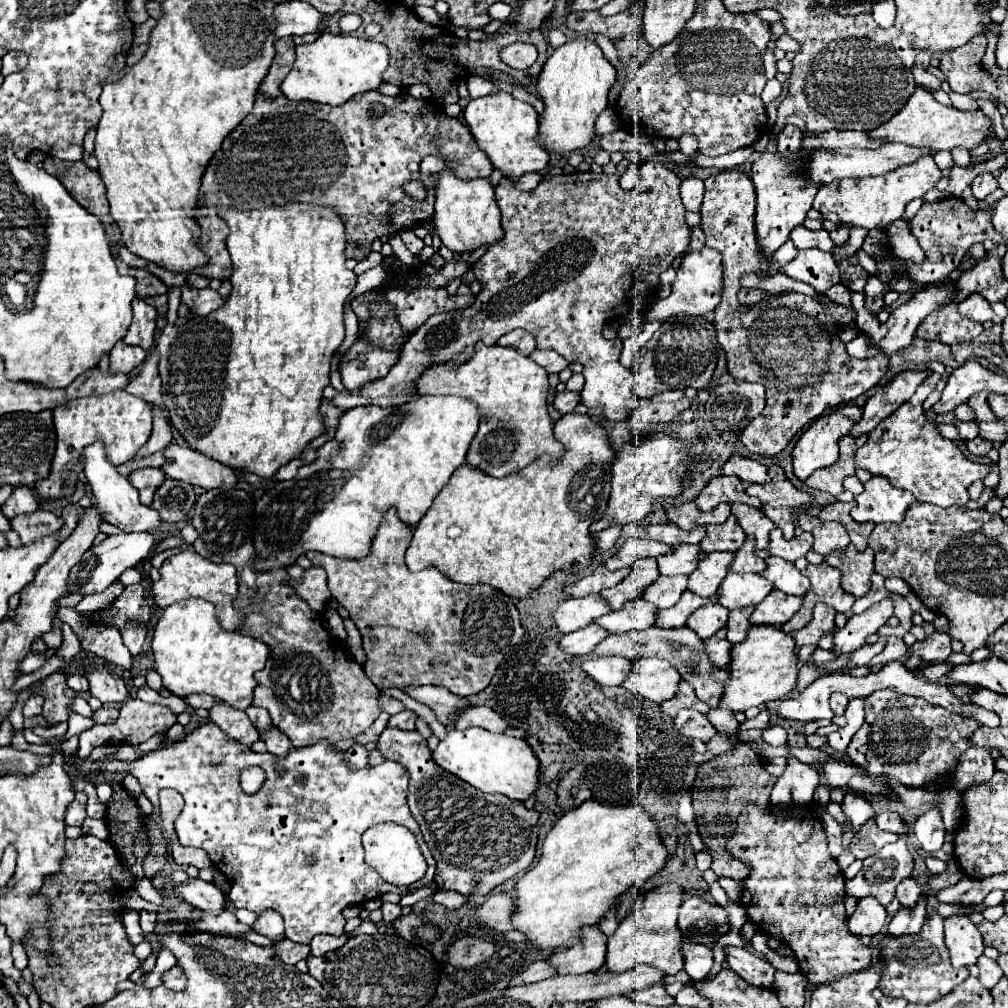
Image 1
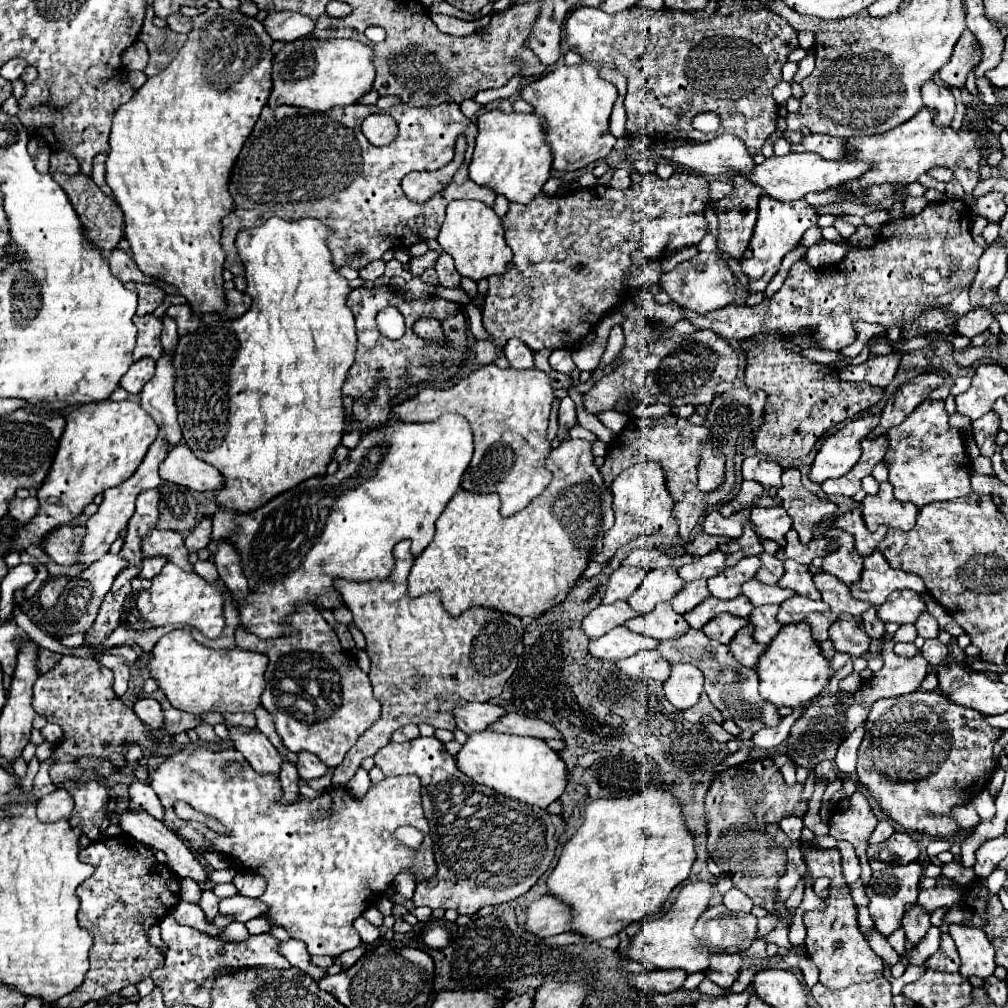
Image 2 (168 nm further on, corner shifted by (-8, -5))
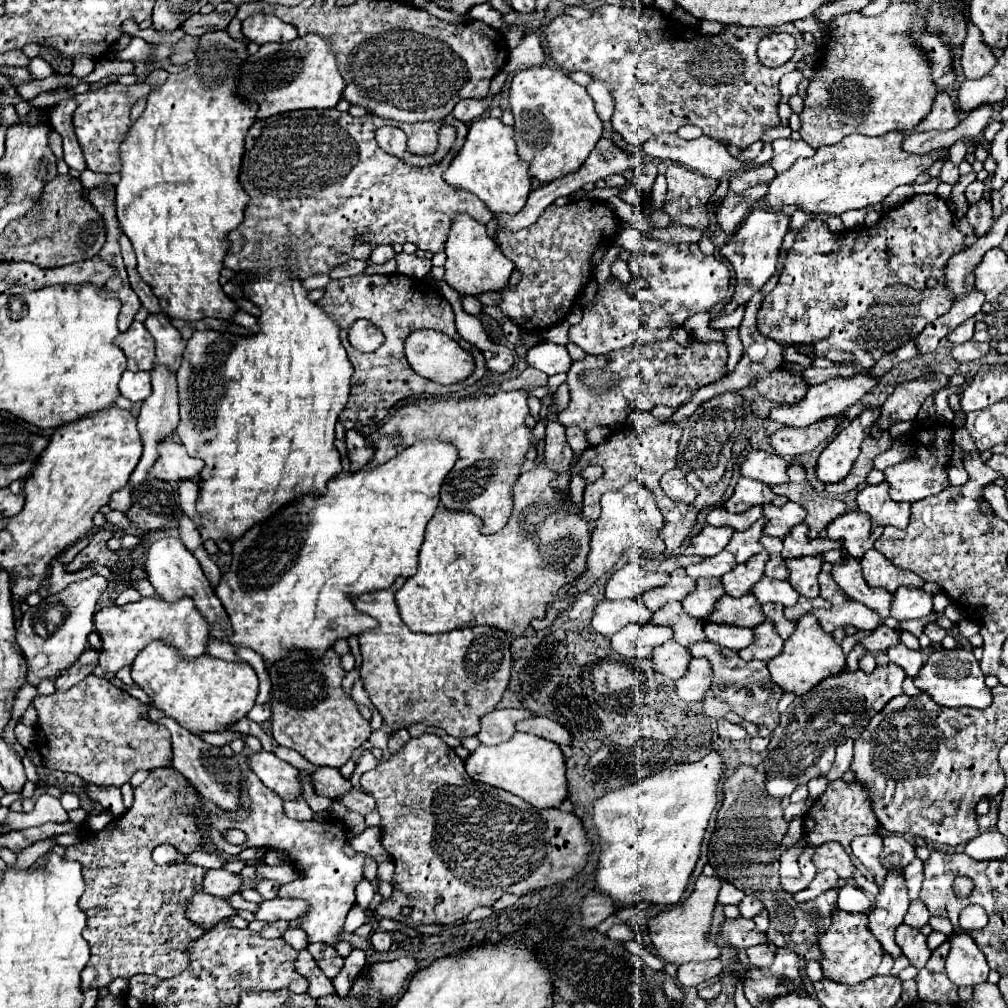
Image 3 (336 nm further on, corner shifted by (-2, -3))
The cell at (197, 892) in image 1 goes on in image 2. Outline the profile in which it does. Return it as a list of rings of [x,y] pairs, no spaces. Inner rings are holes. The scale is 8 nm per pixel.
[[[231,896],[231,898],[223,898],[219,902],[219,914],[233,916],[235,922],[247,922],[251,918],[265,914],[265,906],[261,906],[261,902],[257,902],[255,898]]]

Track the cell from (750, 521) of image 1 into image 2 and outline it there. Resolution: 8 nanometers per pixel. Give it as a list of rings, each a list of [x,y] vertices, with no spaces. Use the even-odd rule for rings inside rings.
[[[781,506],[777,508],[753,508],[751,524],[759,538],[775,540],[779,546],[785,546],[785,534],[791,530],[789,516]]]

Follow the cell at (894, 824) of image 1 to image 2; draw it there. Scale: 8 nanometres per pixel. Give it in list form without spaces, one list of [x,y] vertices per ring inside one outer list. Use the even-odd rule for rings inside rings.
[[[881,820],[879,824],[877,824],[877,828],[873,830],[873,834],[871,834],[871,842],[869,844],[873,844],[873,842],[881,842],[881,840],[887,840],[887,838],[891,838],[895,834],[895,826],[891,824],[891,822],[887,822],[887,820]]]

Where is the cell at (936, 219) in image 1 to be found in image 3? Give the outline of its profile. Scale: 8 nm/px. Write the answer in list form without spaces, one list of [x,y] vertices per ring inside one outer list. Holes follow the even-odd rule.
[[[915,194],[913,198],[909,198],[909,200],[905,200],[905,202],[901,202],[899,206],[895,206],[895,208],[891,208],[889,212],[885,212],[883,216],[881,216],[881,220],[873,226],[873,228],[867,228],[867,226],[859,226],[859,228],[853,228],[853,230],[847,230],[847,232],[841,232],[841,234],[835,234],[835,232],[831,232],[829,230],[829,226],[827,226],[827,222],[823,222],[823,220],[809,220],[801,230],[799,230],[799,234],[795,236],[795,244],[793,244],[793,248],[789,250],[789,254],[787,254],[787,260],[785,260],[785,268],[783,268],[783,272],[781,272],[781,278],[779,278],[779,282],[777,282],[777,286],[773,288],[773,292],[765,298],[765,304],[761,304],[761,308],[759,308],[759,314],[757,314],[757,328],[759,328],[759,332],[763,334],[763,336],[767,336],[767,338],[773,338],[775,342],[781,342],[781,344],[785,344],[785,346],[795,346],[795,344],[807,344],[807,346],[813,346],[815,348],[815,356],[819,356],[819,358],[827,358],[827,360],[831,360],[831,362],[835,362],[835,364],[841,364],[841,366],[833,366],[833,368],[817,368],[817,366],[809,366],[805,372],[803,372],[803,378],[805,378],[805,382],[809,384],[809,386],[815,386],[815,384],[819,384],[819,382],[825,382],[827,378],[833,378],[833,376],[855,376],[855,374],[861,374],[861,372],[867,372],[869,368],[873,368],[873,364],[881,358],[881,356],[885,356],[885,354],[889,354],[889,352],[893,352],[893,350],[897,350],[897,348],[901,348],[903,344],[907,344],[909,340],[913,340],[927,324],[931,324],[931,322],[935,322],[939,316],[943,316],[949,308],[951,308],[951,296],[947,296],[947,288],[943,288],[943,268],[945,268],[945,264],[947,264],[947,260],[953,256],[953,254],[957,254],[957,252],[961,252],[963,250],[963,234],[955,228],[955,224],[953,224],[953,214],[951,214],[951,210],[949,210],[949,206],[947,206],[947,202],[943,200],[943,198],[939,198],[937,194]]]

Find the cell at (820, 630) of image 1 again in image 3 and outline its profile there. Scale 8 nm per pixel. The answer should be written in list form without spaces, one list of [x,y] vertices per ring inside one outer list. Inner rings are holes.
[[[879,626],[879,628],[875,628],[867,638],[863,638],[861,644],[863,644],[865,650],[869,650],[869,652],[887,652],[891,646],[901,644],[901,638],[899,638],[899,634],[895,632],[895,628]]]

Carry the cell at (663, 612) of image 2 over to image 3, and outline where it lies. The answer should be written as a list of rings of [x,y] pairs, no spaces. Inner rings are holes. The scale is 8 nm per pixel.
[[[671,602],[671,604],[665,604],[663,610],[655,612],[651,616],[651,622],[653,624],[659,624],[659,626],[669,626],[673,628],[675,632],[675,640],[683,646],[691,646],[695,642],[701,642],[705,640],[705,632],[703,632],[703,626],[705,626],[705,620],[703,618],[693,618],[689,616],[681,602]]]

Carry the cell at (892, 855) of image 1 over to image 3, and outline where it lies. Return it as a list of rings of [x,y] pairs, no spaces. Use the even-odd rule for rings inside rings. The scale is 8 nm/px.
[[[889,870],[885,884],[875,896],[875,906],[869,912],[869,930],[881,942],[883,950],[899,958],[899,946],[895,942],[895,930],[903,922],[903,916],[909,908],[909,896],[901,870]]]

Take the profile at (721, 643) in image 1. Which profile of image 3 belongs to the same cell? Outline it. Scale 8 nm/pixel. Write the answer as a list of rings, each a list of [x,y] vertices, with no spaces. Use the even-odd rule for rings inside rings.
[[[767,620],[765,624],[759,624],[759,628],[755,628],[755,644],[751,644],[751,648],[739,650],[739,654],[743,656],[743,660],[767,662],[783,650],[783,644],[783,638],[775,632],[775,624]]]

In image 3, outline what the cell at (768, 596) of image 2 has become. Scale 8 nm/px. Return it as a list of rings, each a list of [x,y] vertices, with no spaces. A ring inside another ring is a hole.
[[[767,578],[759,584],[755,584],[755,590],[753,590],[755,598],[765,604],[765,602],[779,602],[783,606],[795,606],[797,604],[797,590],[787,584],[787,580],[775,580],[775,578]]]

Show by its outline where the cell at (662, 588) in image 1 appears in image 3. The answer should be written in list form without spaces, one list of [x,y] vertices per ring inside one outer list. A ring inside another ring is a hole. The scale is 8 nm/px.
[[[703,578],[697,580],[697,590],[691,592],[691,596],[687,596],[687,600],[683,600],[683,608],[685,612],[689,612],[691,616],[699,616],[699,618],[707,618],[713,614],[715,610],[715,602],[725,594],[723,590],[723,582],[719,578]]]

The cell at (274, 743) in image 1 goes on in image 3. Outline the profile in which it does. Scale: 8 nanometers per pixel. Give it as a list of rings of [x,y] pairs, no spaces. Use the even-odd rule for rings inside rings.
[[[323,766],[323,768],[319,768],[317,772],[313,772],[311,776],[313,776],[315,792],[317,792],[319,796],[327,796],[327,798],[335,800],[335,798],[343,798],[345,794],[351,792],[351,782],[345,780],[345,778],[339,774],[339,770],[335,770],[335,768]]]

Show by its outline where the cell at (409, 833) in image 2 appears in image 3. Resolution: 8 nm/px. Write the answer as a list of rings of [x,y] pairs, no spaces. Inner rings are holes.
[[[435,734],[411,738],[403,752],[391,754],[389,760],[363,774],[361,784],[377,800],[383,834],[381,842],[395,864],[393,894],[371,910],[375,922],[391,918],[411,928],[421,924],[449,924],[451,920],[465,918],[473,908],[491,906],[503,894],[525,896],[545,886],[565,882],[585,868],[591,854],[591,842],[583,822],[575,814],[537,810],[507,790],[489,788],[471,780],[465,772],[465,762]],[[405,906],[411,908],[409,916],[401,914]]]

